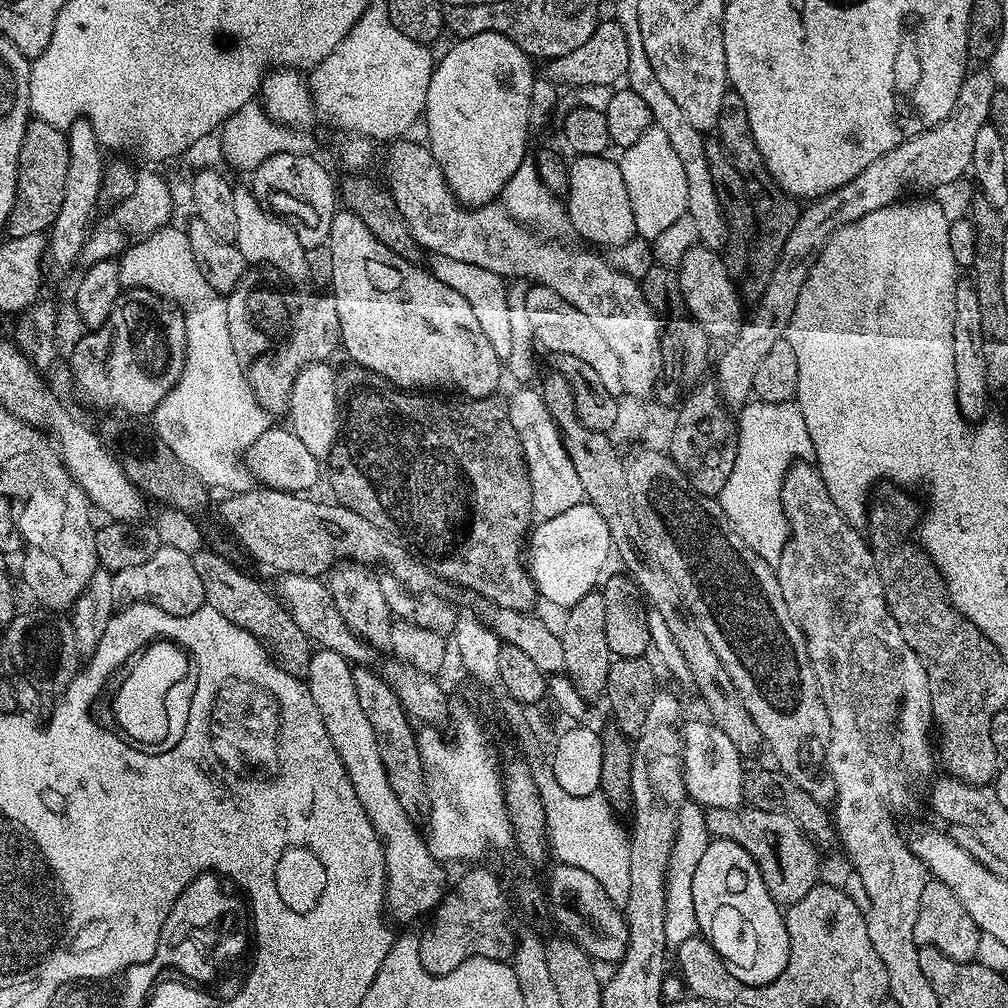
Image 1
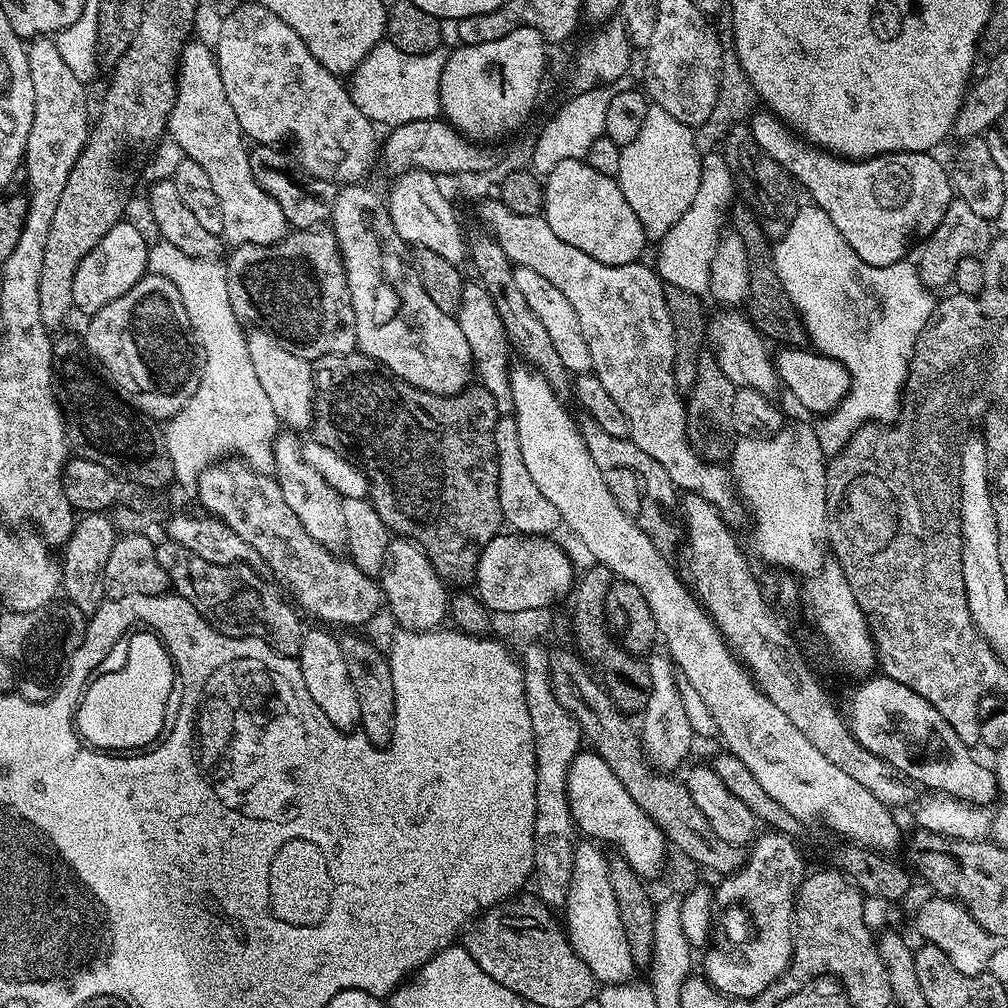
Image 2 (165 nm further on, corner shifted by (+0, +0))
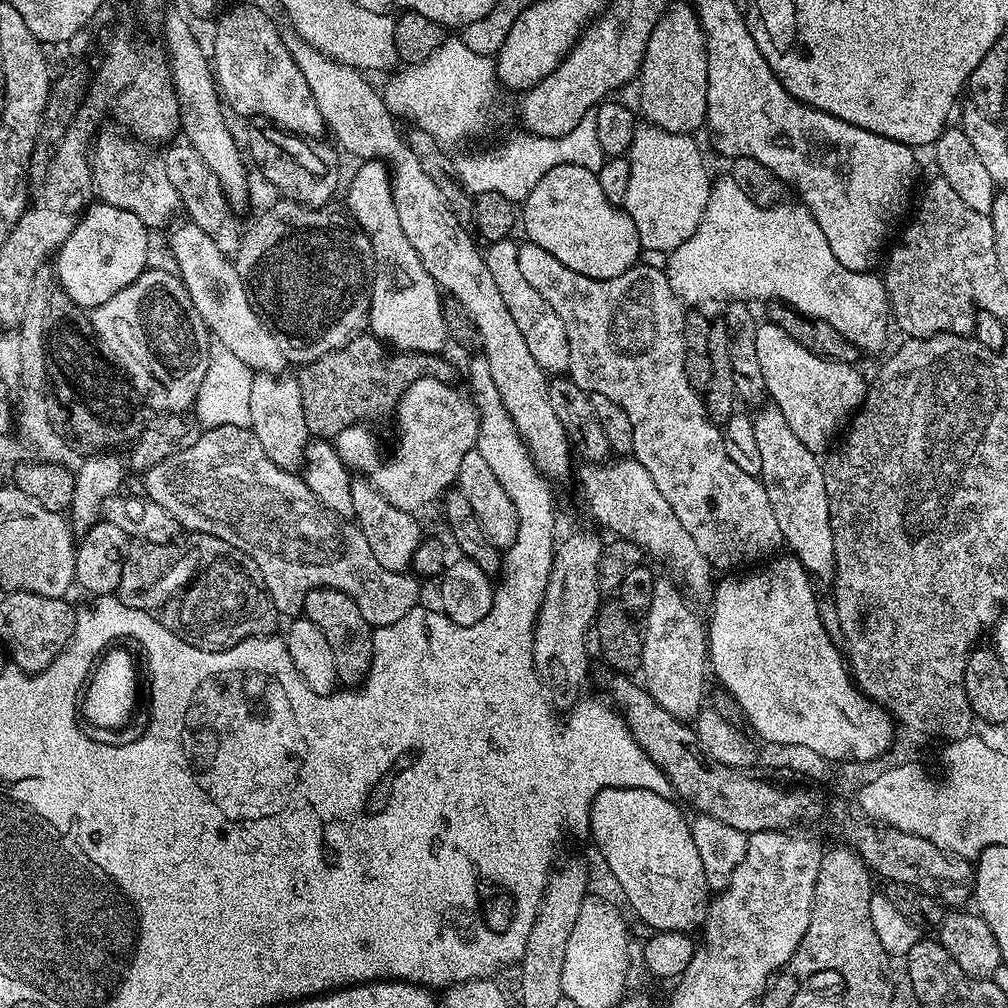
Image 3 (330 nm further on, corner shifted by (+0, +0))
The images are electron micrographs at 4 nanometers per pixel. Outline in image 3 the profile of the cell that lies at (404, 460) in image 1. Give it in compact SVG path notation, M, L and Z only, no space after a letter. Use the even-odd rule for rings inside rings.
M361 334L346 342L346 346L311 360L298 372L309 433L316 438L334 438L342 430L368 422L364 420L395 413L405 390L422 378L455 381L456 368L444 358L435 352L393 350L378 337Z

